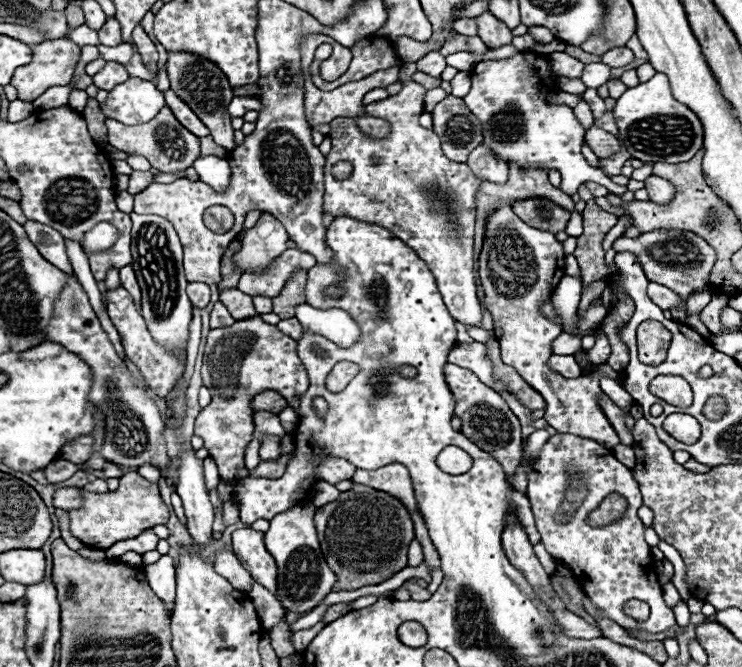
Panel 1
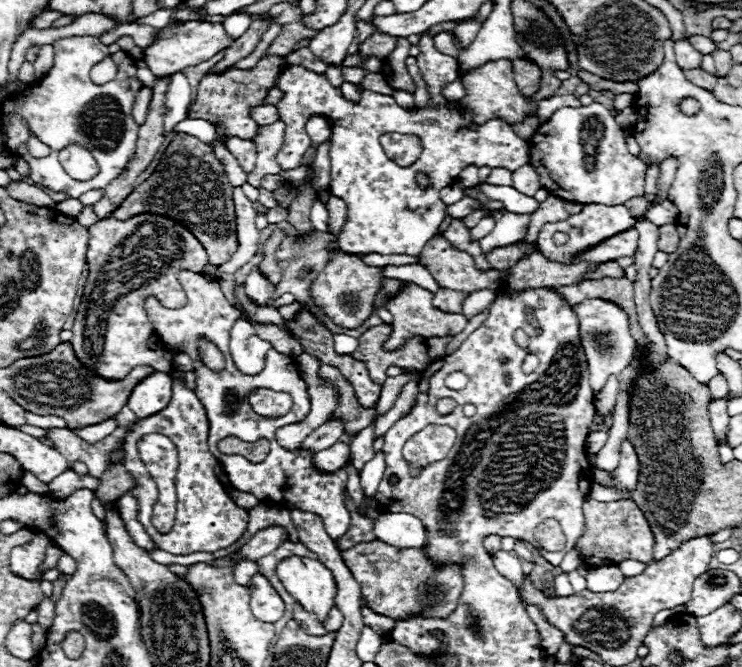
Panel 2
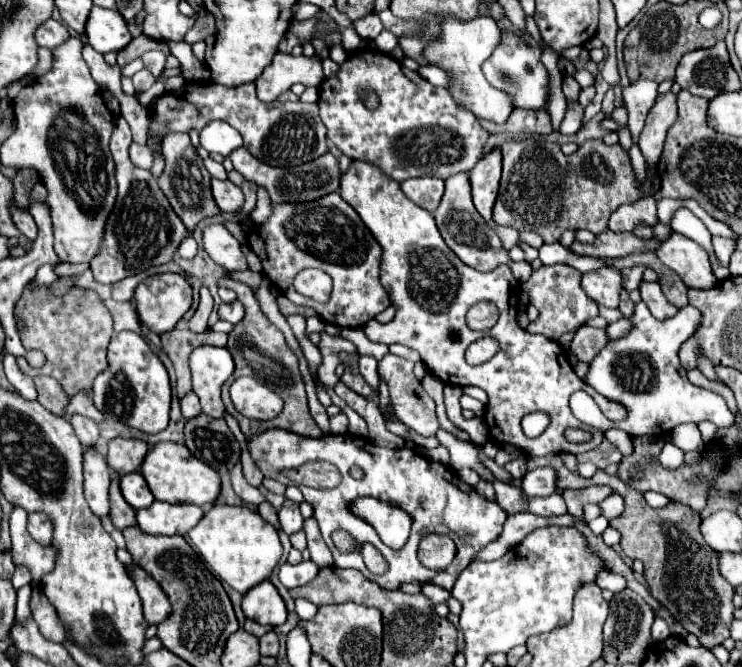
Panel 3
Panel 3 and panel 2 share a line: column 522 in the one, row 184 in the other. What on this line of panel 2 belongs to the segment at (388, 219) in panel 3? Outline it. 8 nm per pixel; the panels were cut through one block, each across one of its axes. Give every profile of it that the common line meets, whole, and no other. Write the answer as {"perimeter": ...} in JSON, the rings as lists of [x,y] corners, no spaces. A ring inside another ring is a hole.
{"perimeter":[[[424,34],[417,56],[418,68],[430,88],[432,106],[426,110],[406,110],[392,104],[392,96],[378,94],[372,90],[362,90],[362,100],[358,104],[348,102],[340,90],[336,90],[324,74],[314,74],[300,66],[286,66],[276,78],[276,86],[284,92],[280,104],[276,104],[280,120],[286,122],[284,144],[276,156],[282,170],[292,170],[302,164],[306,150],[310,148],[310,138],[304,130],[310,114],[322,114],[332,126],[330,136],[330,190],[334,196],[342,198],[348,206],[346,224],[338,236],[340,248],[348,254],[410,254],[420,256],[424,244],[434,236],[442,234],[440,224],[444,222],[446,204],[438,198],[438,192],[456,182],[458,174],[468,166],[490,166],[516,170],[528,164],[528,142],[518,138],[510,124],[502,120],[490,120],[484,126],[472,122],[464,110],[448,110],[446,98],[440,90],[444,84],[456,80],[458,60],[454,56],[440,54],[434,48],[432,36]],[[382,134],[412,134],[422,140],[422,154],[412,166],[398,166],[390,160],[378,138]],[[426,172],[432,180],[432,188],[420,190],[416,184],[416,174]]]}

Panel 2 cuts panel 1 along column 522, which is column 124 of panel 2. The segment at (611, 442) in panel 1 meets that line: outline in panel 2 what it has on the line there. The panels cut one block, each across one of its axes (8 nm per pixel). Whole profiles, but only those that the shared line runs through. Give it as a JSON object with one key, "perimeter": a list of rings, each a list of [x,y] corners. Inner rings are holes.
{"perimeter":[[[140,214],[126,222],[98,220],[94,226],[88,228],[88,234],[90,234],[90,240],[88,240],[86,264],[90,270],[88,270],[84,296],[82,296],[84,302],[78,308],[74,328],[72,328],[74,338],[70,340],[76,358],[96,376],[106,380],[122,380],[128,376],[128,372],[134,366],[140,365],[168,373],[172,368],[172,356],[164,350],[154,352],[146,348],[148,338],[152,336],[152,326],[148,322],[146,312],[142,310],[142,300],[152,294],[166,308],[182,308],[186,304],[186,292],[182,290],[178,282],[178,272],[180,270],[202,272],[202,268],[208,264],[206,250],[182,224],[166,216],[154,216],[154,214]]]}

